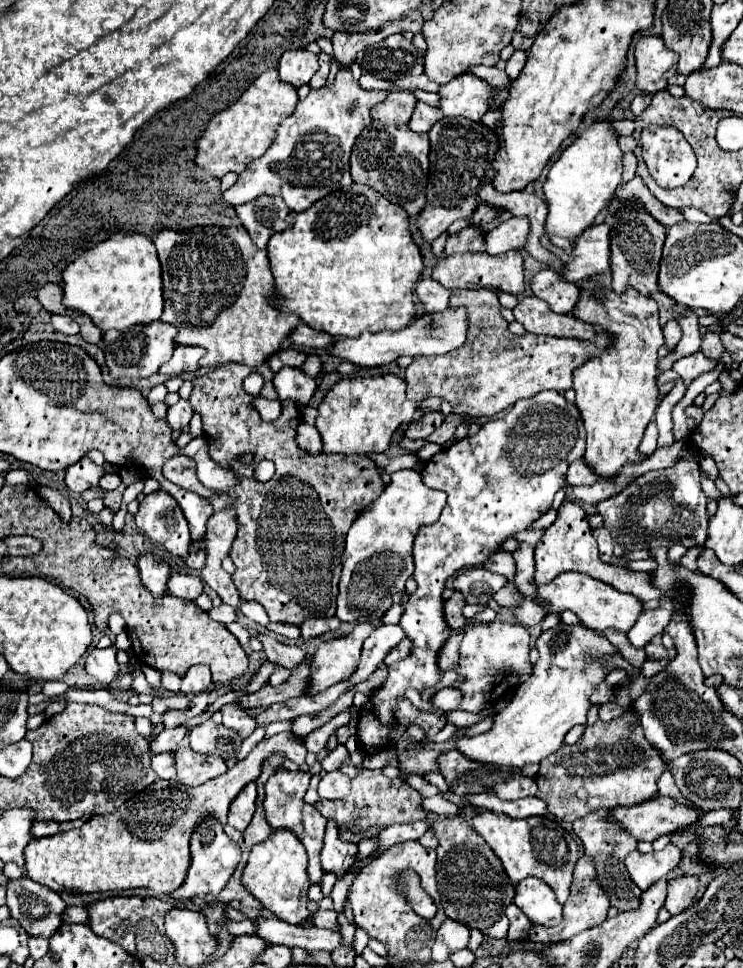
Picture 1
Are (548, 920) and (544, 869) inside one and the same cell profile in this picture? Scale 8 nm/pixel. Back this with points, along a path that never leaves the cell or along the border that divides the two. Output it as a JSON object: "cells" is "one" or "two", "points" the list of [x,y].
{"cells":"two","points":[[516,884],[527,877],[538,877],[551,886],[557,901],[563,905]]}

